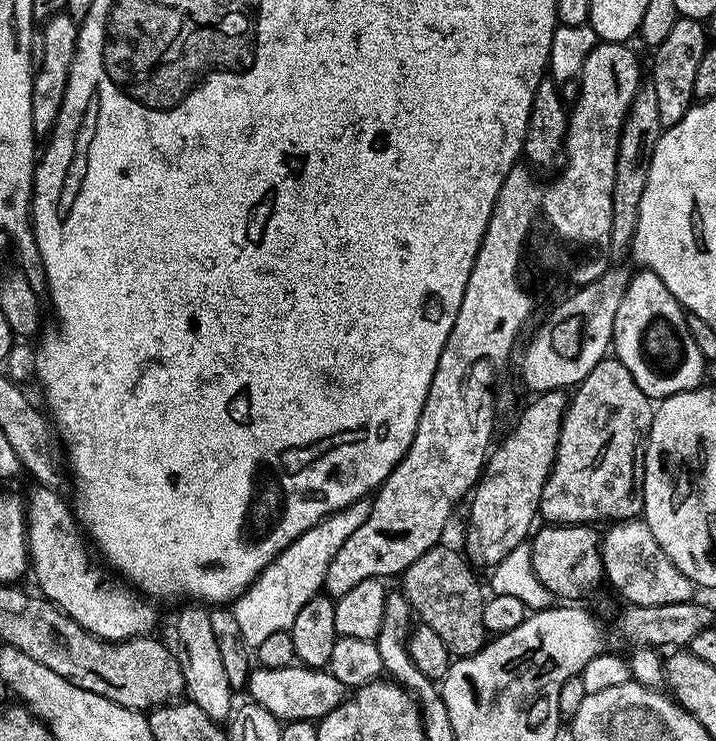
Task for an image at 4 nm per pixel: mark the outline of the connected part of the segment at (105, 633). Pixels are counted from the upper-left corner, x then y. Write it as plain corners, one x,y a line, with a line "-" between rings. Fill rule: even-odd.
32,486
26,496
26,519
28,522
28,556
31,575
36,575
40,583
39,595
45,600
61,608
78,626
82,626
99,640
133,640
136,636
147,636
155,633
156,608
151,599
145,598
139,591
133,590
127,583
119,579
107,580
100,573
98,565
92,561
89,541
82,531
73,509
60,497
55,488

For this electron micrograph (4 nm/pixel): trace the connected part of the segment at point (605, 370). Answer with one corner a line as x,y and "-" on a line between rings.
605,358
602,362
594,364
589,372
584,373
584,381
577,384
571,393
568,401
568,413
564,415
562,422
562,434
558,442
558,454
556,461
552,467
550,478
546,482
546,486
542,490
542,498
540,499
539,515
544,516
549,525
553,524
587,524
595,525
595,520
608,520
607,522
619,522
621,520
635,520
645,511
644,506
644,450
648,443
648,431
652,425
652,416
654,413
654,401
652,397
640,389
638,382
634,382
634,378
630,374
630,370
626,370
626,366
622,366
622,362
615,358

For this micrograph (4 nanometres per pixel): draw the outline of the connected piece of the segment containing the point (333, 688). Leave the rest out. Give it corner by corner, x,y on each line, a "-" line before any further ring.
303,666
278,670
257,667
249,674
246,692
252,695
249,696
251,703
260,704
266,710
270,710
270,714
274,714
281,722
289,720
319,722
346,698
344,684
338,682
338,678
334,678
331,672

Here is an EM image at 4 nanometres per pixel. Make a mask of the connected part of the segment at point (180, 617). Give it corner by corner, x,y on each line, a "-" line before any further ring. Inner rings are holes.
196,602
189,605
189,608
182,609
176,616
176,644
174,643
176,660
180,663
184,679
184,691
187,699
196,704
202,714
206,714
211,720
224,722
234,711
234,691
222,667
221,655
218,654
217,639
214,638
208,617
209,609

